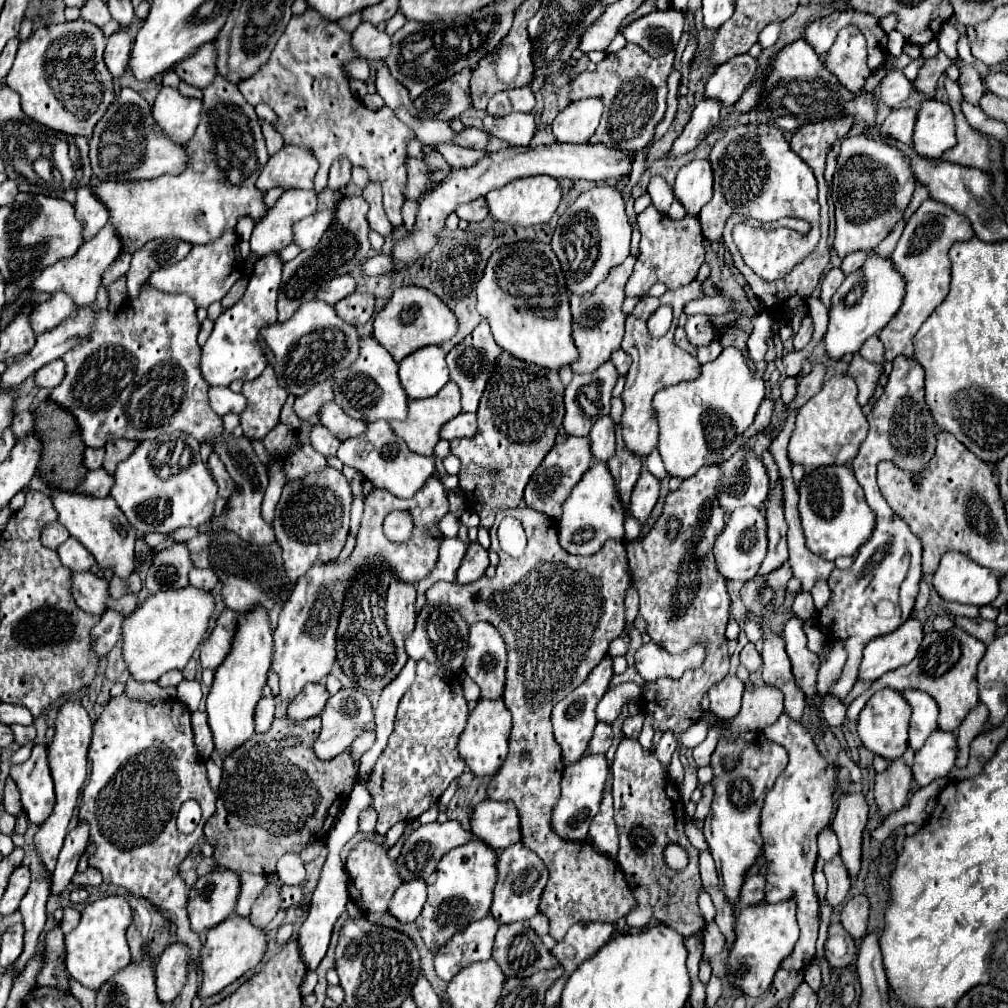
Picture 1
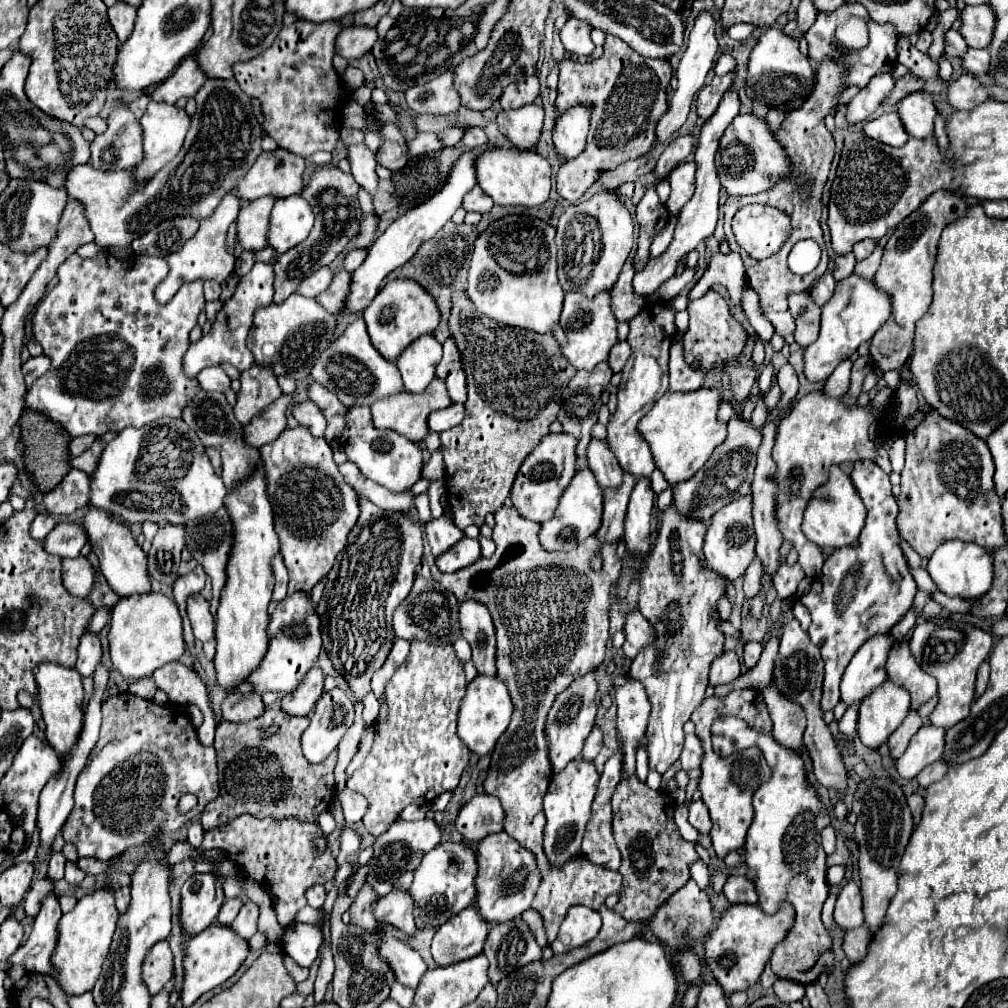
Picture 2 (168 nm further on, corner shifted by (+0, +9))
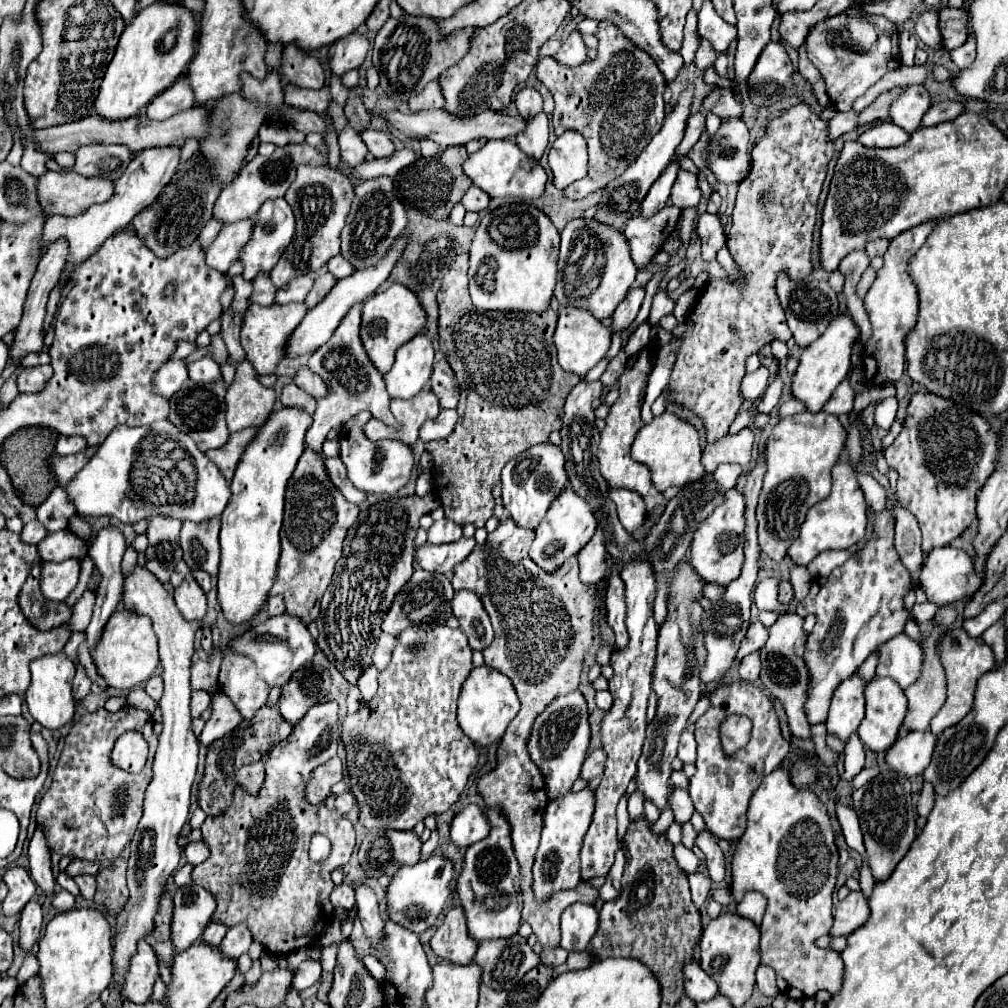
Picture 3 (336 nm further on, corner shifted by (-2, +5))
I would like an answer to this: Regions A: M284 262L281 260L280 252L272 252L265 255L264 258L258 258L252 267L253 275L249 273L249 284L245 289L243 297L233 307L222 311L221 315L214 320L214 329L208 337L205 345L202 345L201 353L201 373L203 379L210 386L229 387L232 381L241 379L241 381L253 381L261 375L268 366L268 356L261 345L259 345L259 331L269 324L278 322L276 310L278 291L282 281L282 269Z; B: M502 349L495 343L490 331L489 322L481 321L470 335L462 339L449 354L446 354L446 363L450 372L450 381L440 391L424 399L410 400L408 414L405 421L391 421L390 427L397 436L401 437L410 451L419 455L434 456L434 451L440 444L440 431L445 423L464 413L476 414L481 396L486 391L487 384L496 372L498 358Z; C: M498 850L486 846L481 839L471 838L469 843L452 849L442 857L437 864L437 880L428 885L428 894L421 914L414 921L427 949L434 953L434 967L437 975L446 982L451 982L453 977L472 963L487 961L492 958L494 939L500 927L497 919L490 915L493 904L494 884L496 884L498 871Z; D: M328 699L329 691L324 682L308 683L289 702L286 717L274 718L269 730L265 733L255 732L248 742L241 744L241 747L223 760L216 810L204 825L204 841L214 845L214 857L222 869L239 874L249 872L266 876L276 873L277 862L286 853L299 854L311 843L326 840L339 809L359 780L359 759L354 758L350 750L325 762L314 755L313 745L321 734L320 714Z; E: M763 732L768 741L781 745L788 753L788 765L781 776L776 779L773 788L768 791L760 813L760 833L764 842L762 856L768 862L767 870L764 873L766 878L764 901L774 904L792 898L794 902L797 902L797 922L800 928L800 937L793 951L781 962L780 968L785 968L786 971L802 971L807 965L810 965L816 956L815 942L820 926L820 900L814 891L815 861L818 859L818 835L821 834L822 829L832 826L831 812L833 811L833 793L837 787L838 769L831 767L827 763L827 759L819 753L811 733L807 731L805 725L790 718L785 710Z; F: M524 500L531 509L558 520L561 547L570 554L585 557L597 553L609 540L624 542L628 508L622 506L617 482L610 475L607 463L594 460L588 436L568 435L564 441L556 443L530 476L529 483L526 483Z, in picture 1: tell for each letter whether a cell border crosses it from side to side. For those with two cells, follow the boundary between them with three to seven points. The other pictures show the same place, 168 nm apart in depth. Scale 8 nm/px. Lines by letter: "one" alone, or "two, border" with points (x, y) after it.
A: one
B: two, border (450, 381), (452, 380), (460, 391), (462, 411)
C: two, border (489, 915), (487, 914), (479, 920), (472, 921), (463, 930), (457, 932), (434, 954)
D: two, border (287, 716), (297, 720), (316, 715), (319, 716)
E: one
F: two, border (595, 461), (588, 467), (568, 494), (562, 507), (560, 520)

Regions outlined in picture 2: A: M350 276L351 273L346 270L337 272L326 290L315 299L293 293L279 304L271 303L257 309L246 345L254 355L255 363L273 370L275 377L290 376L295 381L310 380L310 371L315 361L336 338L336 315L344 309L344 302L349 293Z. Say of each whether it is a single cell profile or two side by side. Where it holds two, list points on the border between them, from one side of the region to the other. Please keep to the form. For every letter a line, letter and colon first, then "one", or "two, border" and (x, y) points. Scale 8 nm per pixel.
A: two, border (313, 299), (324, 307), (335, 315)

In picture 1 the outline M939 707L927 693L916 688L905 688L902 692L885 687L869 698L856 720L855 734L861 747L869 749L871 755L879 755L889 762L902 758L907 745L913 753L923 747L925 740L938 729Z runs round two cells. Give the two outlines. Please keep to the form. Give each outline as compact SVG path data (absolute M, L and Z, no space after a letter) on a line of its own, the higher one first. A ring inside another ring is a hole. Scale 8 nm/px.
M885 687L875 692L869 698L856 720L854 727L855 734L861 743L861 747L869 749L871 755L879 755L889 762L902 758L908 745L908 729L912 708L902 692Z
M905 688L902 694L912 708L908 746L916 754L929 735L938 729L939 707L933 697L916 688Z

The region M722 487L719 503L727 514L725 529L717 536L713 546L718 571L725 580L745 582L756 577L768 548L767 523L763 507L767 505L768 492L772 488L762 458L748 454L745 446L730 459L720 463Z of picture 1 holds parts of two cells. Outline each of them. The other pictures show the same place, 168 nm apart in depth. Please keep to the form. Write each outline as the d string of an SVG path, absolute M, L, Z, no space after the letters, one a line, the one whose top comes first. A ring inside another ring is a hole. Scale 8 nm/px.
M742 446L720 466L722 487L718 498L727 515L740 507L763 508L767 505L772 486L762 458L748 454Z
M740 507L727 515L725 529L713 546L718 571L725 580L745 582L756 577L768 548L767 523L763 508Z

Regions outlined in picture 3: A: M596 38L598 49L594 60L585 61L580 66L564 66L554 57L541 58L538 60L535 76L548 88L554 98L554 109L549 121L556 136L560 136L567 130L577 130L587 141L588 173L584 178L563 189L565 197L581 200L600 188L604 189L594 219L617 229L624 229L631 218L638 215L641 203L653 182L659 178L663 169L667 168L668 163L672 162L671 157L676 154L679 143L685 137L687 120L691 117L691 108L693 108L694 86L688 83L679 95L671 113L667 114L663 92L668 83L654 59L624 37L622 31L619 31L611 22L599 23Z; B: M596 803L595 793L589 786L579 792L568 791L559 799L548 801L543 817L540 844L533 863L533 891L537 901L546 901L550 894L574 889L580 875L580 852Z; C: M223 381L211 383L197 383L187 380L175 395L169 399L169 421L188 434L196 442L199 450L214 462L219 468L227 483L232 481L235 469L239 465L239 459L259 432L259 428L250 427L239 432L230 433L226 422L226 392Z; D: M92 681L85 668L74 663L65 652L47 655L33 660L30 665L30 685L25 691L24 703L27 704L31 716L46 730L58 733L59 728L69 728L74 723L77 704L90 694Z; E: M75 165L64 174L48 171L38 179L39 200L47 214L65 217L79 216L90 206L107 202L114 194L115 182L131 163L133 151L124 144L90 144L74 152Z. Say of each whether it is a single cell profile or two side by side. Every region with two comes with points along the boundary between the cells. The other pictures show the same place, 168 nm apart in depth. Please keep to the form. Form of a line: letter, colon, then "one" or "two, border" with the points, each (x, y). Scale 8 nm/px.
A: two, border (666, 113), (659, 129), (622, 173), (618, 177), (613, 178), (604, 189)
B: one
C: two, border (230, 433), (229, 440), (225, 445), (219, 448), (208, 448), (204, 451)
D: two, border (76, 663), (71, 689), (77, 703)
E: two, border (70, 168), (85, 176), (105, 177), (114, 182)

